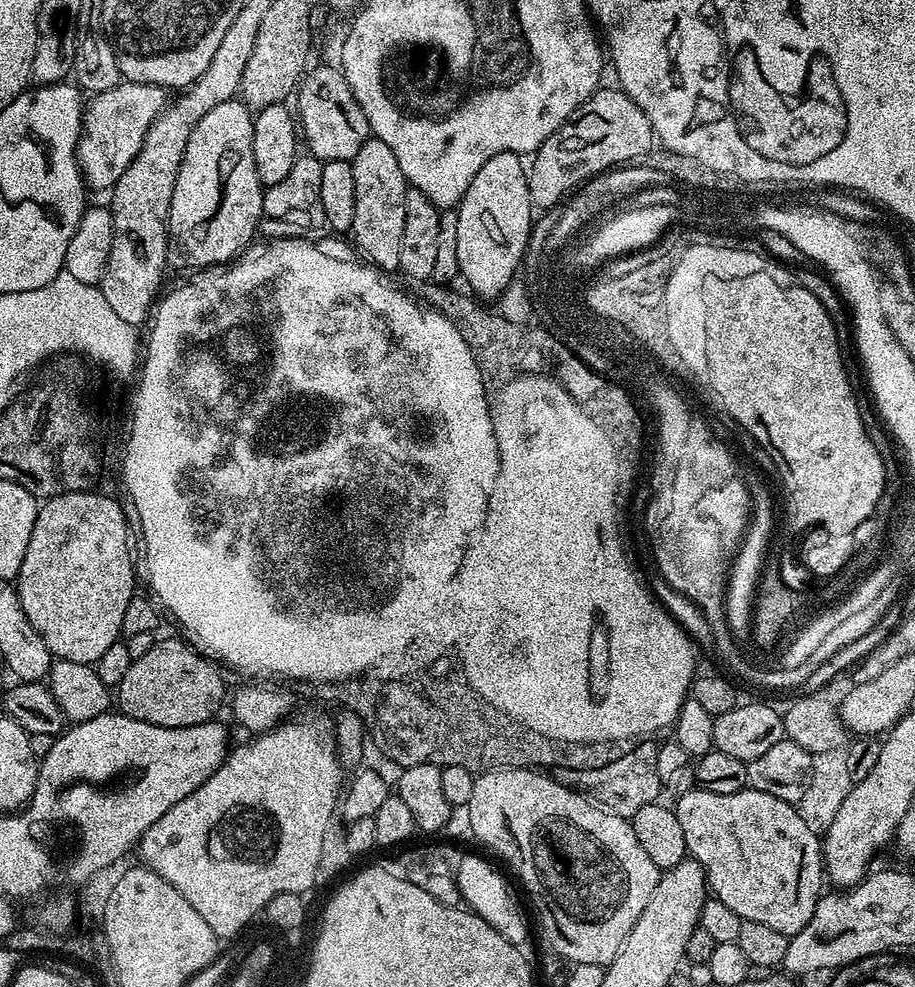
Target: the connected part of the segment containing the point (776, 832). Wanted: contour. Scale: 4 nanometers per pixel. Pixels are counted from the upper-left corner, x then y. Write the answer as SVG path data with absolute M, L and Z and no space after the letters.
M746 787L738 794L710 794L709 792L693 790L675 801L674 811L678 823L682 826L682 834L686 834L688 856L702 866L704 877L708 879L711 895L715 899L726 902L726 906L730 906L730 910L734 910L734 914L738 914L741 920L762 922L766 926L771 926L773 930L778 930L778 934L789 938L796 936L798 930L802 930L802 926L806 926L806 922L810 922L810 918L814 914L814 906L822 895L820 883L825 883L826 869L822 859L821 837L818 835L817 829L811 828L800 817L800 809L797 805L787 804L782 798L774 798L774 794L762 794L762 790Z

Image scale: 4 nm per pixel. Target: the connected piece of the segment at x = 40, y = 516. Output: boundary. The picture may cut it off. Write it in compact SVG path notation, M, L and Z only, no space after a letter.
M100 490L87 492L67 492L57 496L49 496L37 507L34 518L34 534L30 534L30 546L26 546L26 558L22 558L22 570L17 574L14 587L22 602L22 610L26 618L30 618L30 626L38 630L42 642L52 651L56 660L69 660L95 665L98 658L109 646L114 646L122 636L122 617L126 614L126 606L130 606L130 598L137 591L136 572L132 569L132 548L128 545L128 520L116 500L103 496Z

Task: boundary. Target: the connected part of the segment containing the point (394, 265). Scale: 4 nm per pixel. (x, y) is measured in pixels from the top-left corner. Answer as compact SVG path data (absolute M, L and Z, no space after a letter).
M375 138L367 140L350 163L354 170L354 222L350 239L356 243L361 261L385 274L395 273L400 267L402 229L406 227L408 179L402 174L402 166L398 166L398 158L394 158L394 150Z

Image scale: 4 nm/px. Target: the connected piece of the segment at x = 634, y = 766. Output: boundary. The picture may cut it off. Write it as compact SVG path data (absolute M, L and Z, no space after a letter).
M641 739L632 745L630 751L622 754L622 758L614 758L614 762L557 768L555 779L602 810L615 816L631 818L638 814L638 810L642 810L642 806L657 803L662 796L662 782L658 778L658 744L652 740L655 739Z

